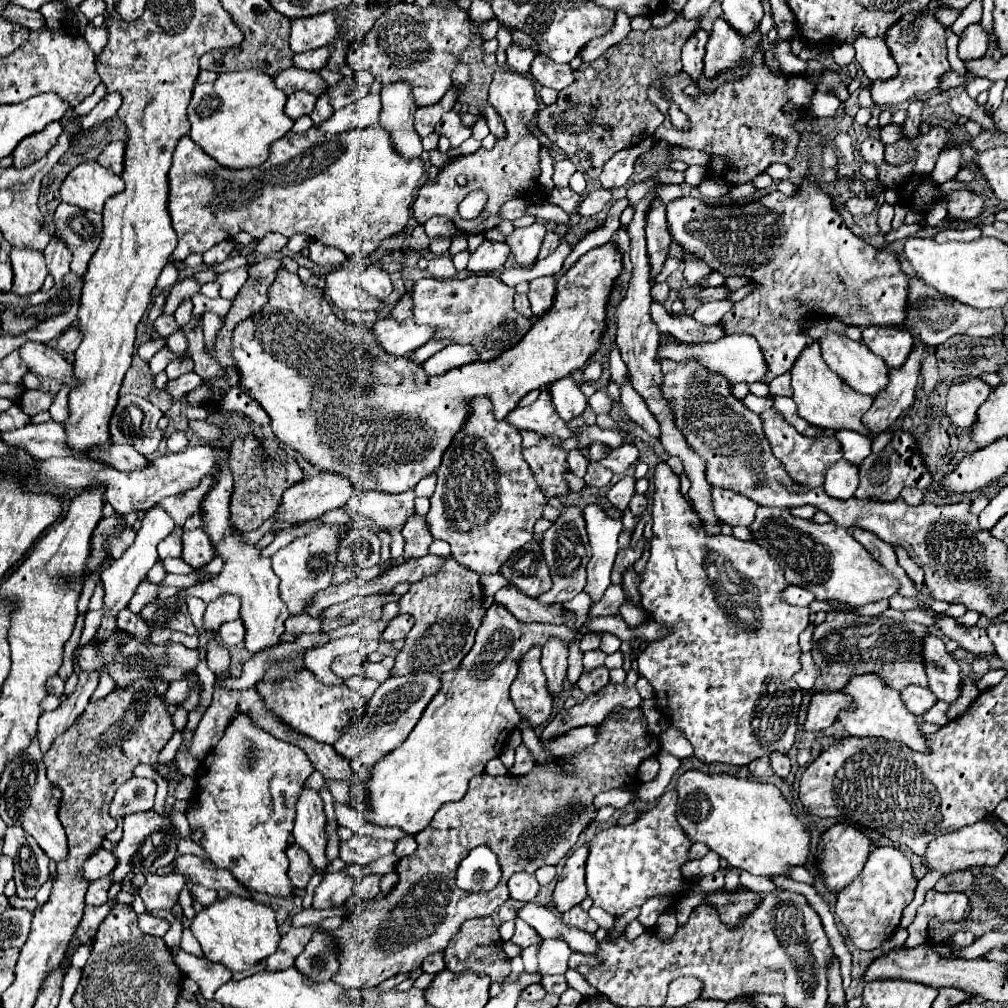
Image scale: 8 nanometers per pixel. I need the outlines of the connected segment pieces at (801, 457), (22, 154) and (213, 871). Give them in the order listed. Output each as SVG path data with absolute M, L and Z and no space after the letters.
M773 408L759 414L759 418L763 422L765 438L769 440L773 456L785 466L785 470L793 478L793 482L797 482L809 490L821 486L825 480L825 472L843 458L841 444L835 436L813 436L813 438L803 436L793 426L789 426L789 422L785 422L785 418L781 418L781 414L777 414L777 410L773 410Z
M53 122L43 132L37 132L33 136L25 138L23 142L19 142L17 150L13 150L15 168L25 168L25 166L41 160L47 154L47 150L55 146L59 134L61 134L61 124Z
M177 856L175 872L185 874L185 880L191 882L191 884L201 884L201 886L205 886L209 890L215 890L215 892L227 890L231 894L251 898L249 890L245 886L241 886L233 878L233 874L229 874L229 870L219 870L209 860L203 862L197 856Z

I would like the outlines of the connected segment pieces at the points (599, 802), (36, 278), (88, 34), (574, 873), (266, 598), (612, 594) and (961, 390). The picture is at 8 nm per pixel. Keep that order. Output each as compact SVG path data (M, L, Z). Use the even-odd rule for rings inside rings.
M639 785L635 788L616 788L603 792L595 797L593 807L596 810L608 805L613 806L615 809L623 808L636 796L638 788Z
M13 248L11 250L11 264L13 264L13 294L27 296L31 292L41 290L43 280L47 276L47 266L43 252L33 248Z
M89 22L85 28L84 37L91 50L98 56L107 44L108 34L106 24L104 23L101 27L95 27Z
M581 844L573 850L573 854L567 858L563 872L555 886L555 902L559 912L569 910L571 906L581 904L581 900L587 896L585 890L585 858L589 856L589 844Z
M233 532L229 538L225 538L221 544L217 544L217 554L225 558L225 566L221 574L209 582L203 582L193 588L181 588L179 596L185 600L187 596L197 596L203 602L211 602L213 598L221 594L237 594L241 596L241 620L245 624L245 648L251 654L257 654L261 650L267 650L281 642L281 634L285 632L285 620L291 616L289 610L285 610L285 602L281 602L279 596L279 582L277 574L271 568L271 560L263 558L261 548L247 546L241 538L241 534Z
M610 584L602 599L591 606L589 615L592 618L617 615L624 599L625 594L621 584Z
M979 378L951 386L947 396L947 416L959 428L969 430L973 422L977 422L977 410L989 394L991 394L991 386L987 386Z

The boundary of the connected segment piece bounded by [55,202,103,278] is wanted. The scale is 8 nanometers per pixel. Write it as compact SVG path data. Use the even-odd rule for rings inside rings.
M61 202L55 212L55 228L73 252L71 272L85 276L87 264L101 242L103 216Z

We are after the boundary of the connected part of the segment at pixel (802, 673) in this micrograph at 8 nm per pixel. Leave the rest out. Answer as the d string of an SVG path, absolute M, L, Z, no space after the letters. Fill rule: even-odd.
M803 652L801 654L801 670L795 674L795 682L803 688L803 690L811 690L815 680L817 680L817 666L811 658L811 652Z

